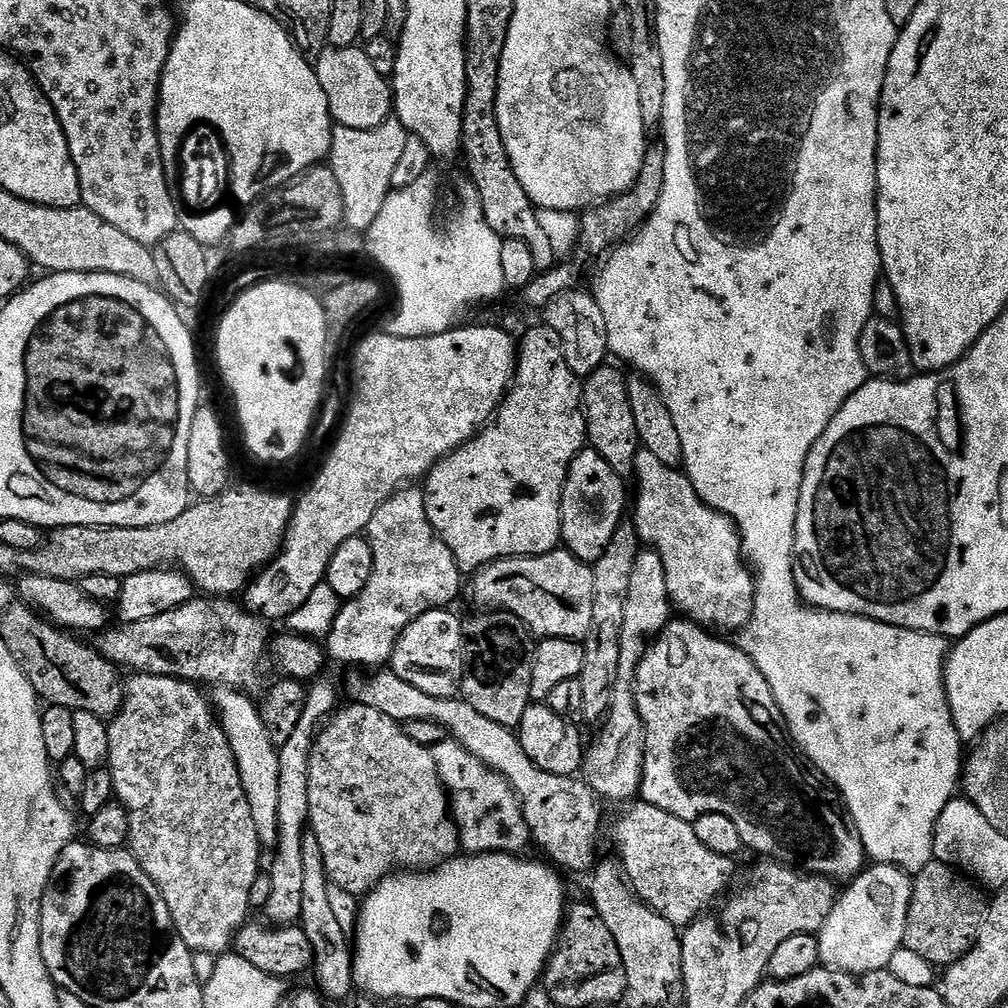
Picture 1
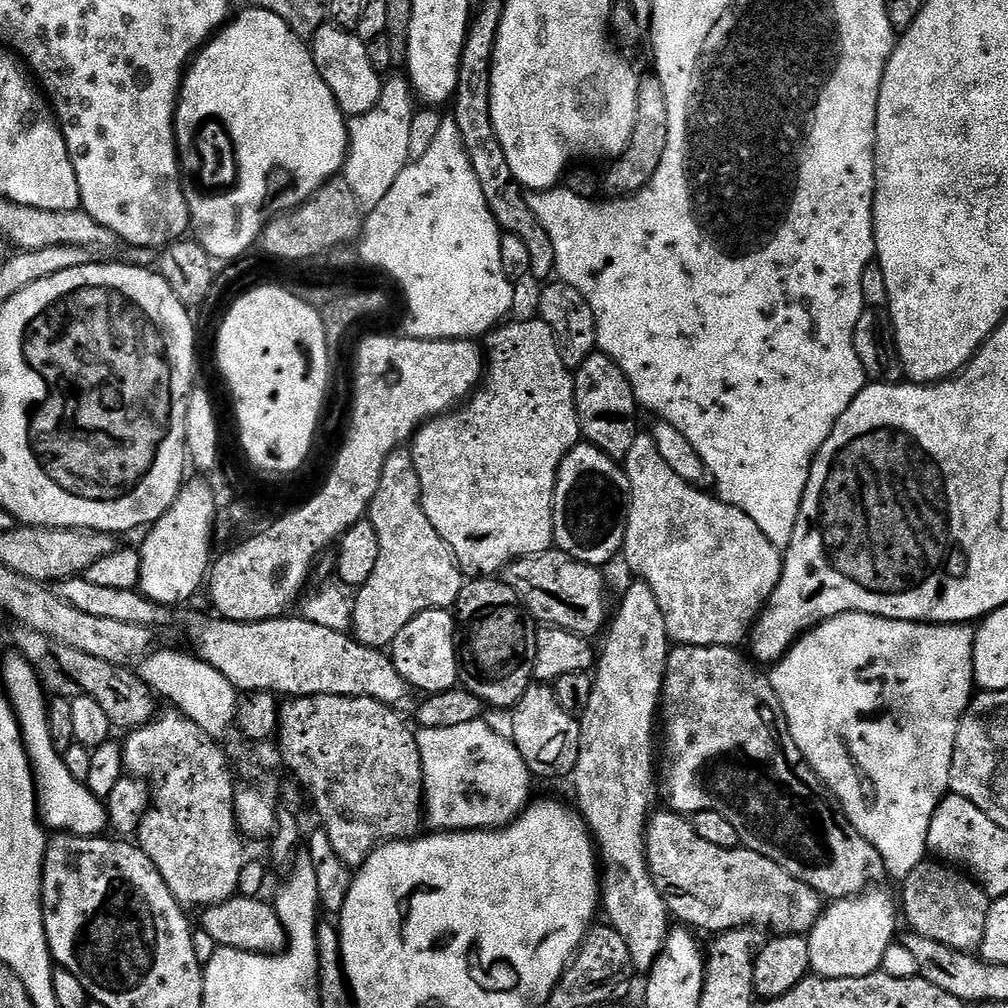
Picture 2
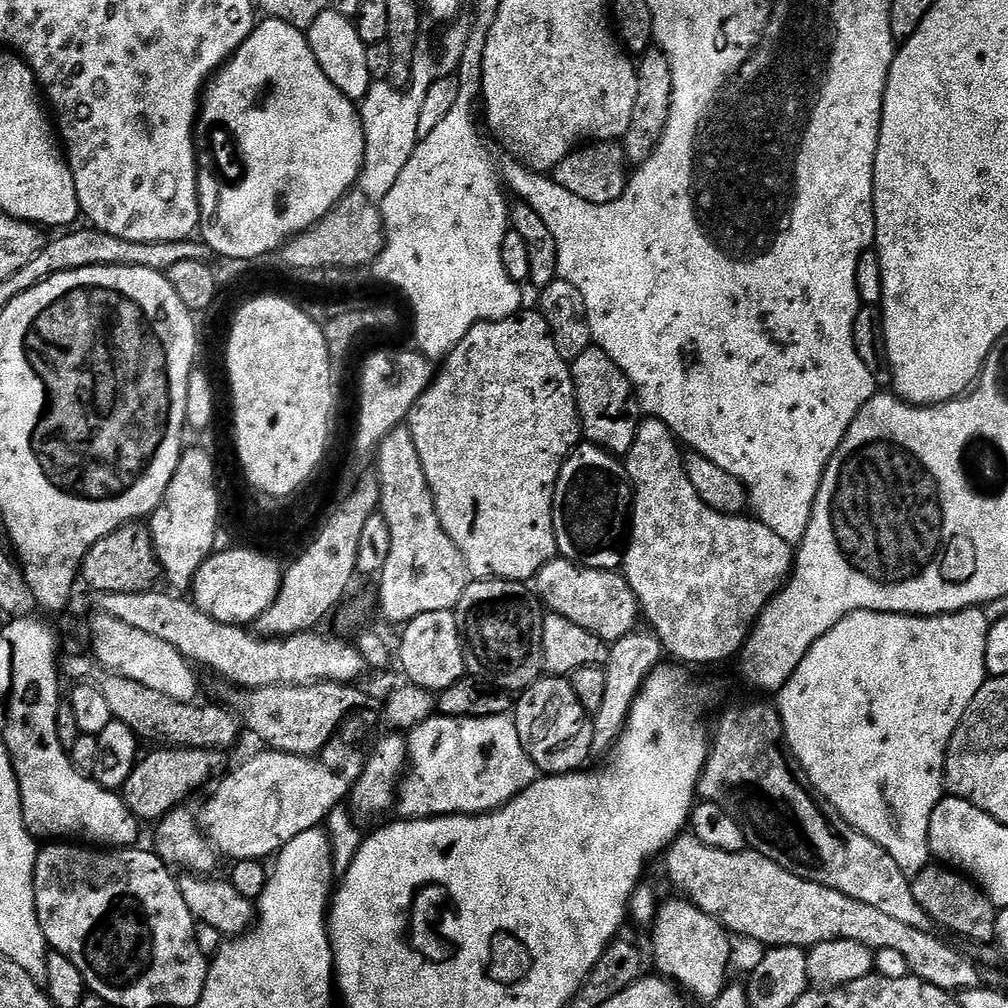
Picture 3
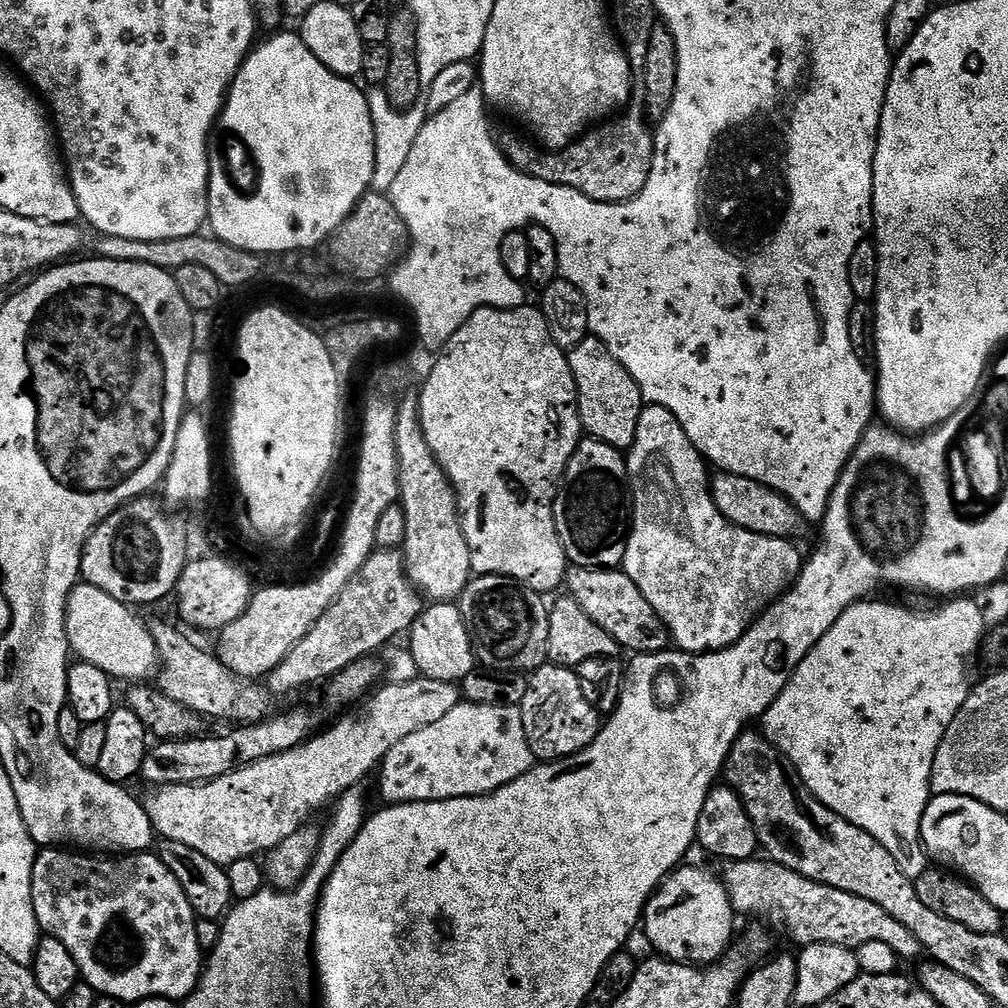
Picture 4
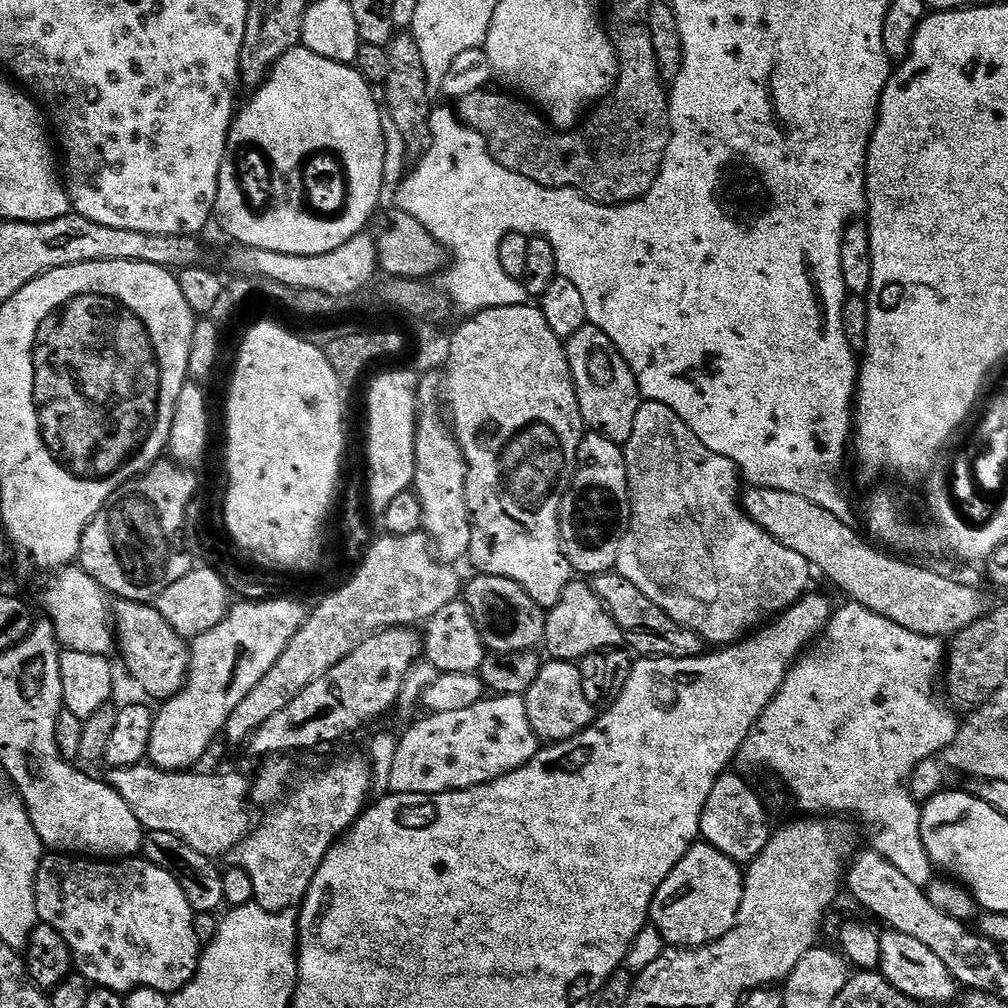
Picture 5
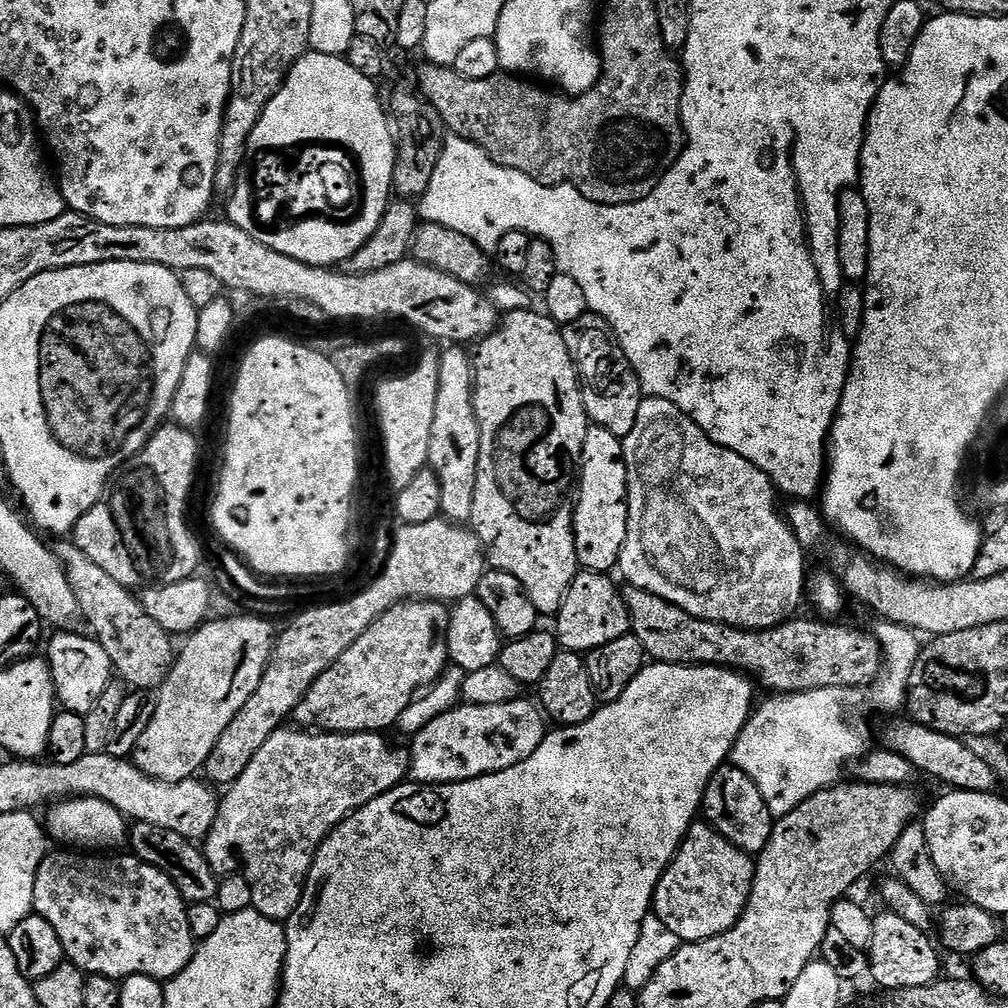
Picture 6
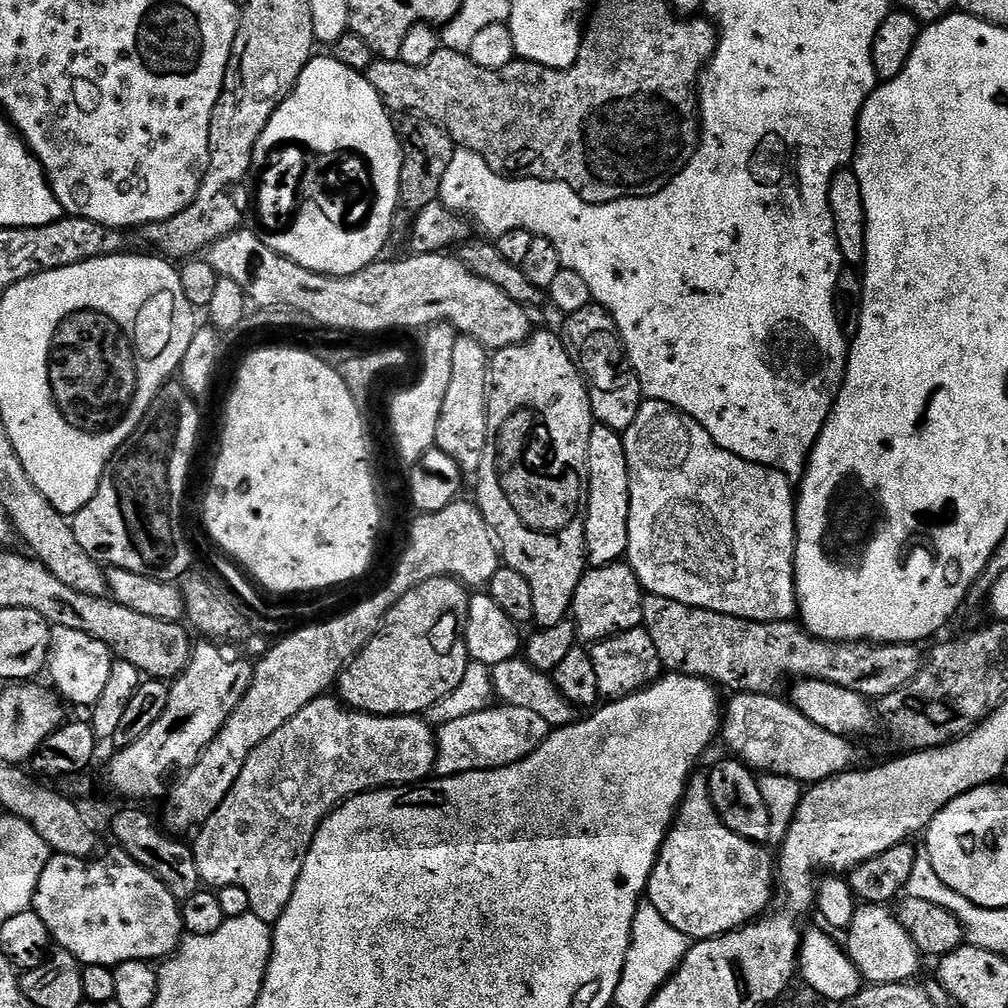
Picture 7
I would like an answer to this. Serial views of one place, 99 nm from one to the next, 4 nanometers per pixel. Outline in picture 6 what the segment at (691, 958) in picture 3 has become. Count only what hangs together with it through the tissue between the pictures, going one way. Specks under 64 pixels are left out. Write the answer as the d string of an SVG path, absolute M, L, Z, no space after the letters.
M694 822L688 828L684 841L680 843L676 856L668 865L666 871L660 875L660 881L656 887L656 893L652 895L654 915L662 918L670 930L681 942L705 940L720 936L729 932L740 921L744 908L750 898L752 879L756 873L756 865L749 853L743 852L738 846L734 846L722 834L718 834L707 822Z

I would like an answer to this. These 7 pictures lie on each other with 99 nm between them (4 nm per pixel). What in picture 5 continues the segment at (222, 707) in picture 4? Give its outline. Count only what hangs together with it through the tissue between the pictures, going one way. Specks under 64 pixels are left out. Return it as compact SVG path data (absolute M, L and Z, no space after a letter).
M117 599L114 604L114 627L118 656L120 652L129 674L149 696L147 699L163 702L177 696L188 681L189 641L178 635L151 603L139 604L133 600Z

